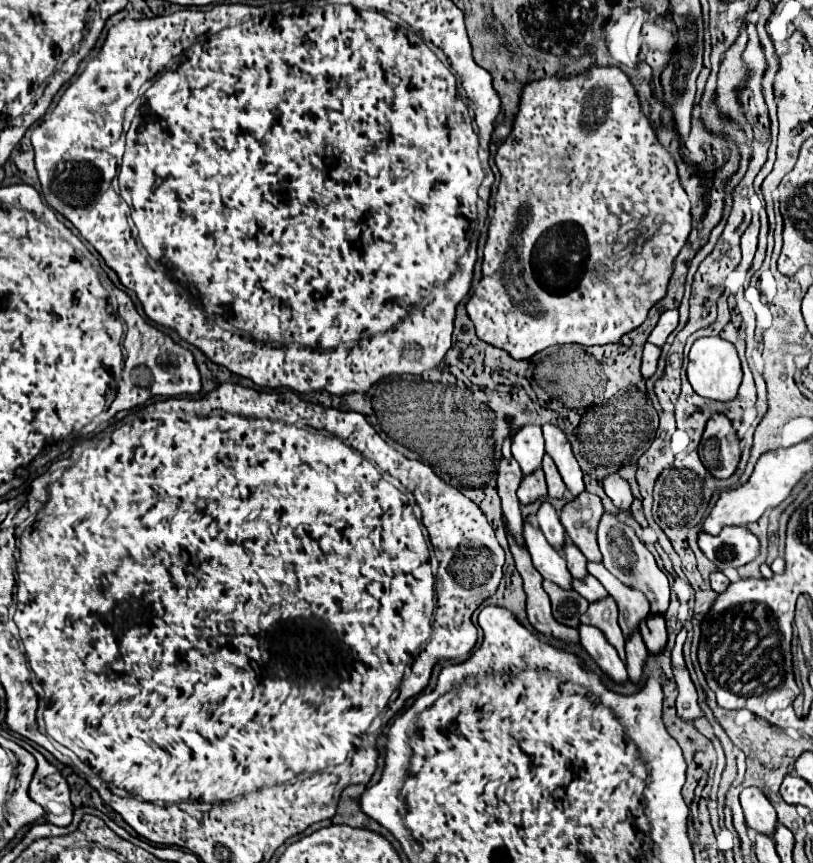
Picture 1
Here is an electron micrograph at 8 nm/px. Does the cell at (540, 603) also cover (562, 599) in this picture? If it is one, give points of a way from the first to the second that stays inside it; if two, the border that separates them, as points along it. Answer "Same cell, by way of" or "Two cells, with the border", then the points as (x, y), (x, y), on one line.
Two cells, with the border (545, 579), (543, 587), (546, 594), (550, 597), (554, 618), (560, 624), (578, 629)

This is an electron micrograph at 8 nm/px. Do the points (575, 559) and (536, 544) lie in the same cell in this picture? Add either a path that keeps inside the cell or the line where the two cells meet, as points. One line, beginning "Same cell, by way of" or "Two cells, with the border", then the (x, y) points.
Two cells, with the border (562, 552), (563, 557), (565, 558), (565, 565), (567, 565), (569, 573), (572, 574), (573, 577)

